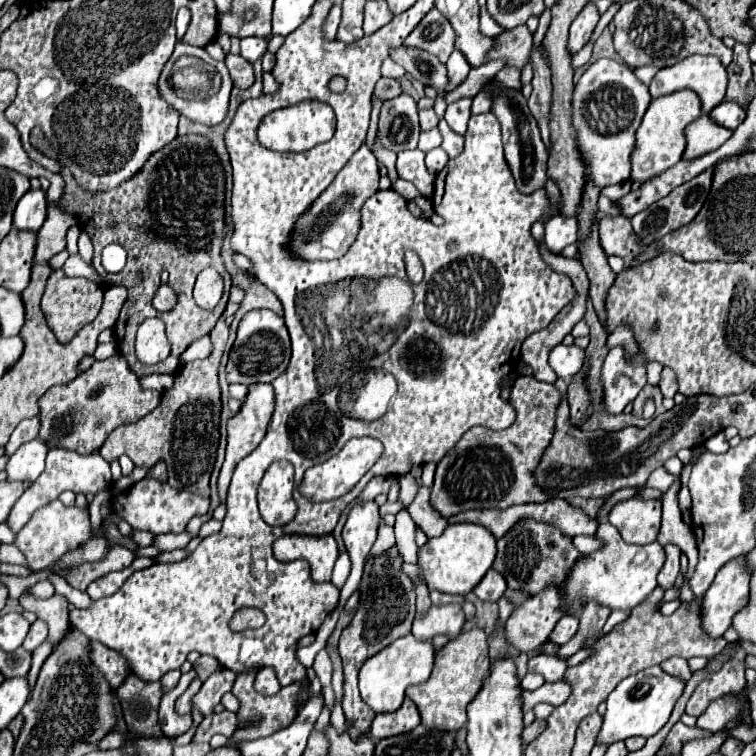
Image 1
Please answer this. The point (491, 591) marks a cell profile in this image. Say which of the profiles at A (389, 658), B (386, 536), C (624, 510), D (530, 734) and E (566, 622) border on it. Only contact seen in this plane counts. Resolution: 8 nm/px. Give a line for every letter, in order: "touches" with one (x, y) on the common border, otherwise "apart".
A: apart
B: apart
C: apart
D: apart
E: apart

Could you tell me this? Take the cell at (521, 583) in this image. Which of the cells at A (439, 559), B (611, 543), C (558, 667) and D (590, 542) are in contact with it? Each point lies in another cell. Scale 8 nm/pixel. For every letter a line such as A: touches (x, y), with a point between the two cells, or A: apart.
A: touches (495, 554)
B: touches (570, 571)
C: apart
D: touches (576, 547)

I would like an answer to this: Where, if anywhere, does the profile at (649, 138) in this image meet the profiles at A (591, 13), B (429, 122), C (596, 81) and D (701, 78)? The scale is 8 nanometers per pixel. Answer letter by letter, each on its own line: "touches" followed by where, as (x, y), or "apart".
A: apart
B: apart
C: touches (635, 139)
D: touches (682, 89)

